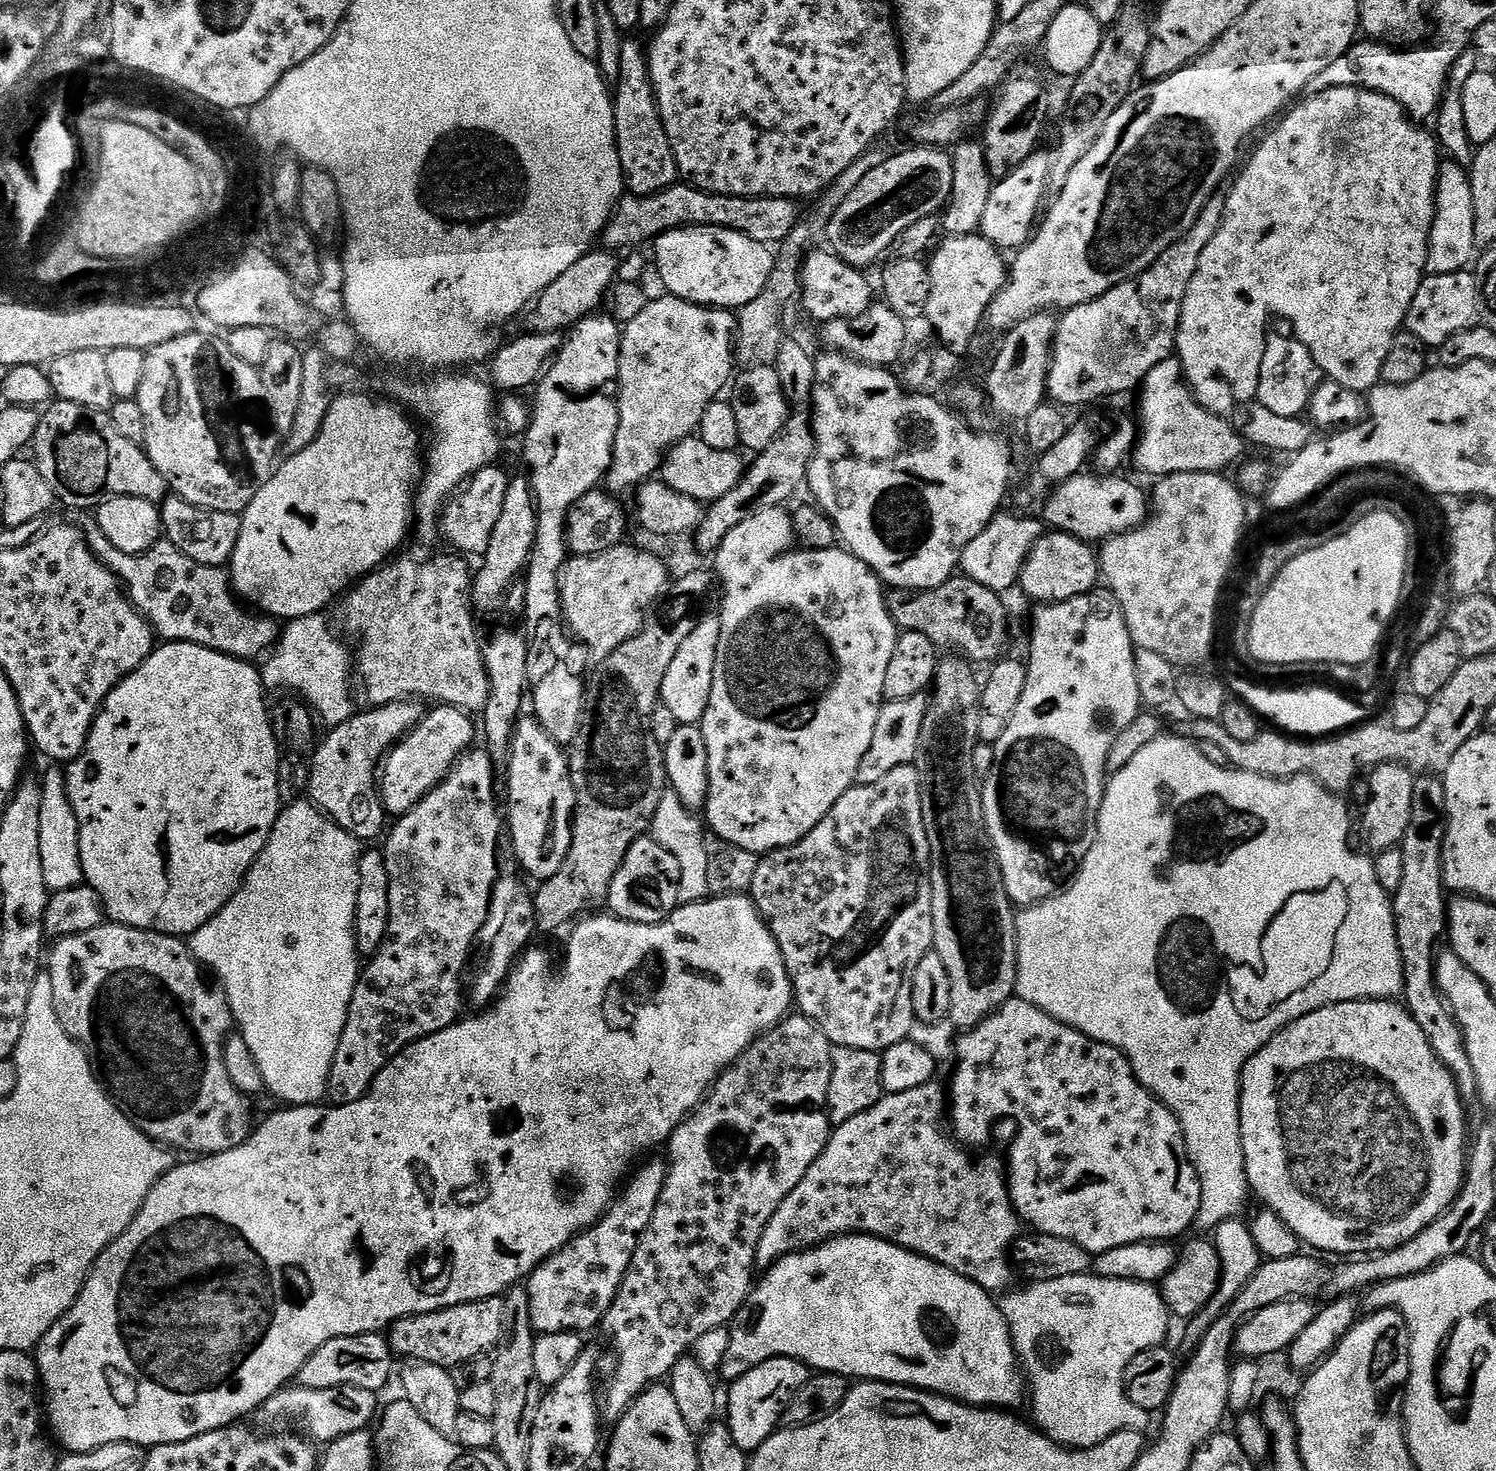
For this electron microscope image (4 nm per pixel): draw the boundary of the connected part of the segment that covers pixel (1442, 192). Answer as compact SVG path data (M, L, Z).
M1445 159L1436 179L1436 213L1428 243L1428 267L1431 275L1454 274L1465 271L1478 251L1474 234L1474 190L1469 169Z

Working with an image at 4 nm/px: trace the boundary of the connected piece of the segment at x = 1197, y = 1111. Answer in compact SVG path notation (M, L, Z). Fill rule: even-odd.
M1171 734L1160 736L1154 742L1150 742L1150 746L1145 746L1124 769L1111 773L1104 790L1104 801L1098 818L1096 841L1090 850L1090 854L1086 854L1084 863L1080 865L1078 875L1052 899L1043 900L1041 904L1025 907L1016 917L1016 945L1018 946L1016 996L1034 1006L1038 1006L1038 1010L1050 1014L1050 1018L1054 1018L1090 1038L1102 1042L1106 1046L1114 1046L1128 1059L1142 1087L1147 1088L1157 1100L1161 1100L1176 1115L1184 1131L1188 1157L1198 1174L1202 1186L1202 1202L1196 1215L1195 1227L1197 1229L1209 1228L1209 1230L1215 1230L1220 1223L1239 1217L1242 1213L1240 1211L1248 1204L1248 1196L1250 1197L1248 1179L1246 1178L1246 1158L1242 1150L1242 1134L1240 1133L1240 1079L1244 1073L1244 1067L1251 1062L1252 1055L1258 1050L1262 1050L1262 1046L1266 1046L1266 1042L1270 1042L1270 1038L1274 1038L1274 1034L1278 1034L1283 1028L1290 1026L1290 1022L1294 1022L1314 1010L1322 1010L1326 1006L1338 1002L1351 1004L1353 1002L1371 1002L1374 1000L1396 1000L1404 990L1404 963L1402 962L1402 954L1398 950L1398 934L1396 933L1396 923L1392 913L1392 896L1386 890L1382 890L1382 882L1378 882L1378 874L1374 874L1373 861L1369 857L1367 860L1366 857L1352 852L1351 846L1348 845L1348 835L1352 832L1352 824L1348 821L1347 806L1340 801L1343 799L1329 788L1321 786L1318 781L1313 780L1310 776L1294 776L1290 780L1275 780L1269 776L1250 774L1233 767L1214 766L1214 762L1202 758L1199 747L1191 739L1188 740L1183 740L1180 736L1171 736Z

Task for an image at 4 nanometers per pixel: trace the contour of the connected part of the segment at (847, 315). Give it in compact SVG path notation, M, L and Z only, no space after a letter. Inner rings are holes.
M813 250L804 257L804 270L800 273L804 283L803 311L808 311L812 320L818 320L821 325L832 319L850 319L859 321L868 308L874 303L872 284L864 277L865 273L847 264L840 256L831 250Z

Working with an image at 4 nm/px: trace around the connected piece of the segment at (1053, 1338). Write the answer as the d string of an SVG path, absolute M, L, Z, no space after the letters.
M1095 1274L1075 1276L1074 1278L1058 1278L1041 1284L1032 1282L1027 1287L1028 1289L1025 1292L1009 1291L1003 1297L1002 1311L1012 1335L1012 1344L1016 1348L1016 1359L1020 1361L1027 1387L1030 1389L1030 1404L1032 1400L1033 1416L1031 1416L1031 1419L1034 1421L1035 1427L1039 1428L1045 1436L1049 1436L1054 1443L1062 1444L1065 1448L1093 1448L1101 1444L1106 1438L1118 1434L1124 1428L1129 1428L1135 1432L1144 1432L1147 1429L1150 1414L1146 1410L1134 1406L1134 1402L1130 1402L1130 1398L1124 1389L1124 1375L1126 1374L1126 1366L1130 1366L1130 1362L1138 1354L1142 1354L1142 1350L1161 1347L1167 1341L1164 1339L1168 1336L1170 1313L1168 1307L1164 1304L1164 1298L1160 1294L1159 1287L1154 1284L1130 1282L1129 1280L1111 1280Z

